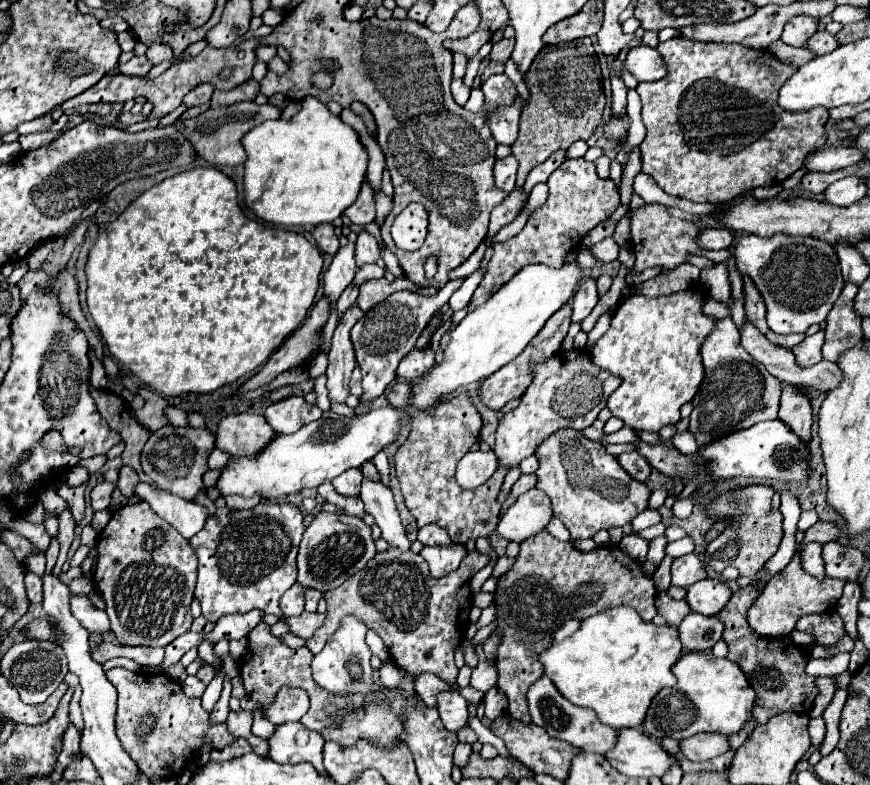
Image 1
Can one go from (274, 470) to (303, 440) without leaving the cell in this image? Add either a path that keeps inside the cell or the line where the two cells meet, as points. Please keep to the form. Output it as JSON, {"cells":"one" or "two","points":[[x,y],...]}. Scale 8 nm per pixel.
{"cells":"one","points":[[285,450]]}

